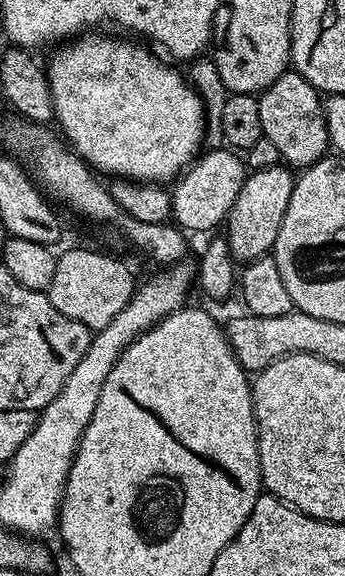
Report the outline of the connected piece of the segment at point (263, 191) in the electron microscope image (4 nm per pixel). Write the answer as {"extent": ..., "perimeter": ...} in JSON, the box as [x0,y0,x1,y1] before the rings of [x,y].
{"extent":[224,165,295,265],"perimeter":[[[286,165],[250,171],[247,174],[244,185],[224,220],[224,237],[239,264],[245,265],[273,252],[284,213],[288,213],[288,201],[292,201],[295,178],[295,172]]]}

